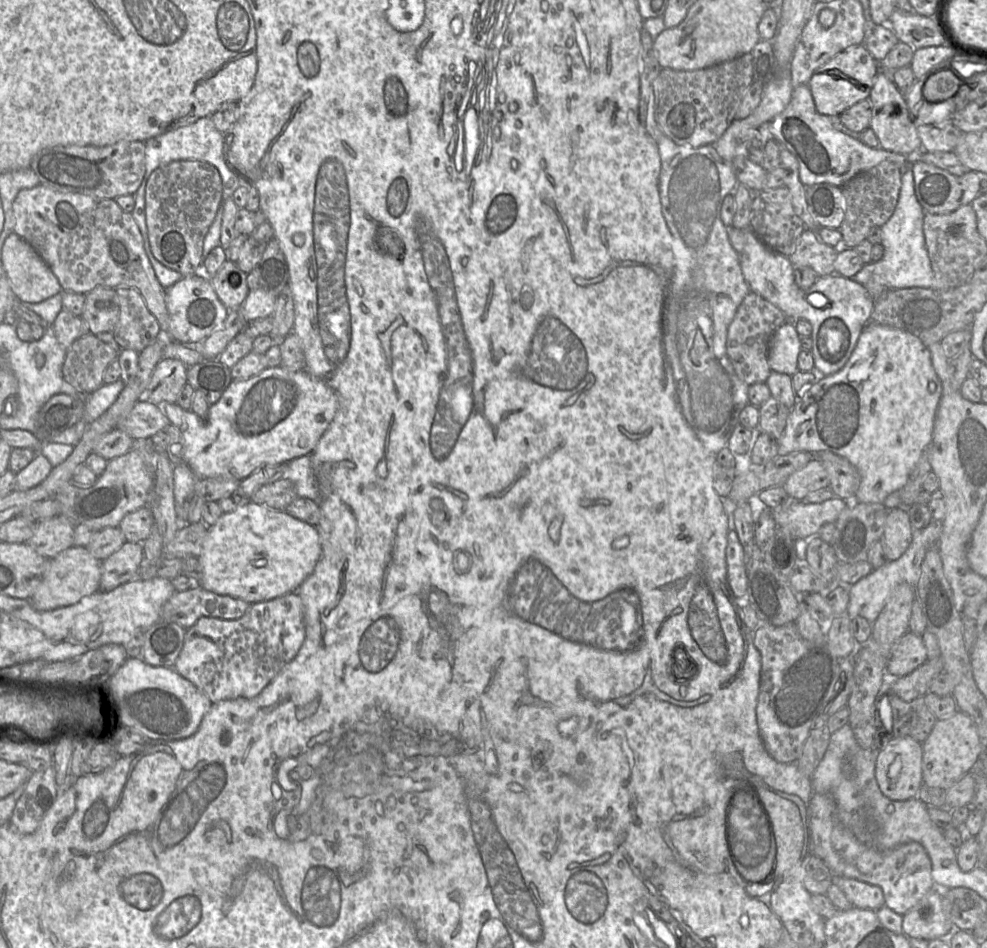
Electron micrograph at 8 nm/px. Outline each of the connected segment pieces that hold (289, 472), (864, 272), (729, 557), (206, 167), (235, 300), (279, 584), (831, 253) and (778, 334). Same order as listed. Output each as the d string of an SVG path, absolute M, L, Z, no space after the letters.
M310 454L289 461L282 478L289 479L294 484L298 497L309 498L315 502L320 500L320 490Z
M909 169L902 175L902 184L894 213L881 226L881 245L884 248L883 257L876 263L869 263L851 279L859 284L865 284L870 278L887 289L902 288L932 288L934 274L926 247L923 224L925 211L919 203L914 187L914 175Z
M730 530L726 547L727 582L731 593L739 600L744 601L747 590L747 575L744 563L743 547L735 530Z
M177 160L156 168L145 188L145 218L155 259L183 277L201 274L204 238L222 202L223 183L215 166L198 160Z
M228 259L216 274L208 278L219 300L229 311L239 308L249 293L247 274Z
M247 500L234 511L223 513L215 524L208 526L197 557L202 566L200 587L249 604L272 600L296 592L313 572L320 555L320 538L315 526L284 510Z
M806 229L796 243L794 253L789 256L794 267L810 267L818 276L834 274L834 261L839 248L823 243L817 231Z
M784 322L774 333L769 343L768 364L771 371L794 375L798 369L798 355L801 351L800 335L795 322Z

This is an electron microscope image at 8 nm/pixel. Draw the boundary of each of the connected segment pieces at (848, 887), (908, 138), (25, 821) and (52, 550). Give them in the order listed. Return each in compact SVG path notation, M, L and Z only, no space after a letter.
M835 876L834 883L842 889L854 907L877 911L885 905L883 891L877 885Z
M878 72L868 99L872 104L870 128L879 139L880 148L906 156L914 156L922 151L917 126L911 119L903 94L893 83L889 72Z
M52 765L32 771L24 784L24 792L17 800L8 824L21 834L35 832L58 795L59 787Z
M63 515L41 520L27 543L41 556L52 558L73 546L74 527Z

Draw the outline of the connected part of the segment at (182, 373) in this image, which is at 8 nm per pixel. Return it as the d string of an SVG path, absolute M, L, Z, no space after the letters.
M167 358L156 365L142 400L162 407L175 403L185 384L187 369L181 361Z

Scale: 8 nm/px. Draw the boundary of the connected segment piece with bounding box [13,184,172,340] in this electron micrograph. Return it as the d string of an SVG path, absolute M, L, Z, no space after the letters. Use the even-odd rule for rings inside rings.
M39 184L22 189L13 201L14 232L31 245L49 266L63 291L86 294L96 287L133 287L143 297L148 310L157 319L166 340L169 336L169 313L164 289L144 250L143 238L131 213L122 210L115 199L97 198L75 192L59 192Z

